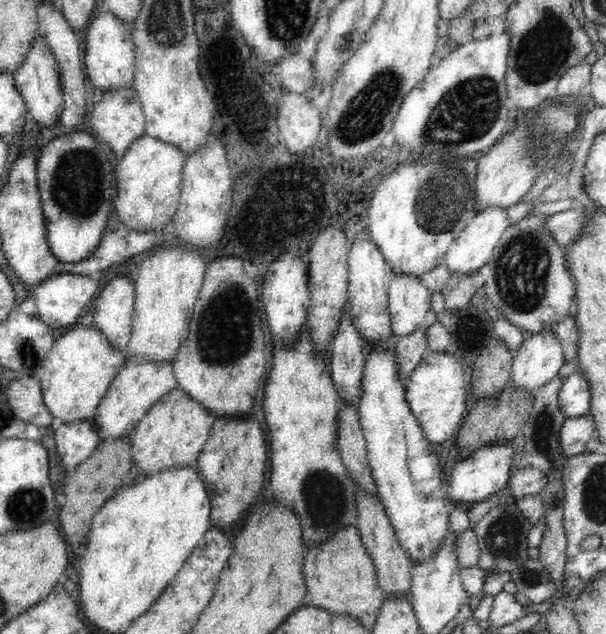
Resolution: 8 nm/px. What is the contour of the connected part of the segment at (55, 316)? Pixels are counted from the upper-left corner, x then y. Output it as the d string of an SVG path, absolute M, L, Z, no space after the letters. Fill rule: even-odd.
M70 273L54 274L44 280L42 284L36 284L31 288L31 295L37 306L36 316L53 329L74 324L74 322L78 322L84 308L94 300L94 296L98 294L98 288L100 288L98 280L94 280L94 278Z

